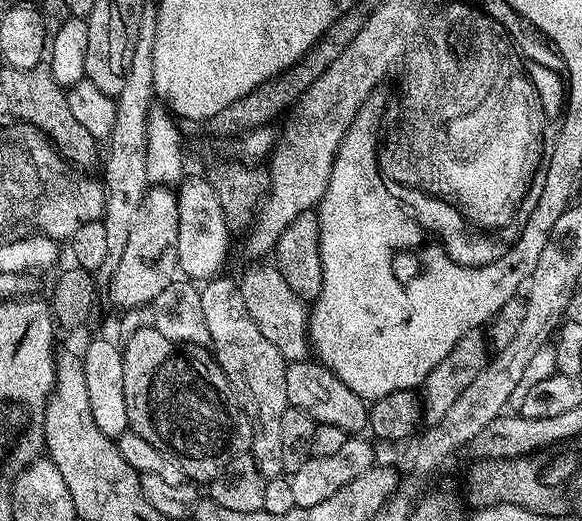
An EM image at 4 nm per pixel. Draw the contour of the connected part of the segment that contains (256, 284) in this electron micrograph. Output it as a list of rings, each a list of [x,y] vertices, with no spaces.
[[[252,264],[248,271],[245,272],[244,278],[239,279],[242,300],[246,304],[246,312],[262,328],[262,336],[282,352],[285,362],[302,362],[309,357],[310,339],[308,336],[308,316],[309,307],[305,299],[294,292],[286,284],[286,280],[280,275],[279,269],[275,265],[269,264]]]

